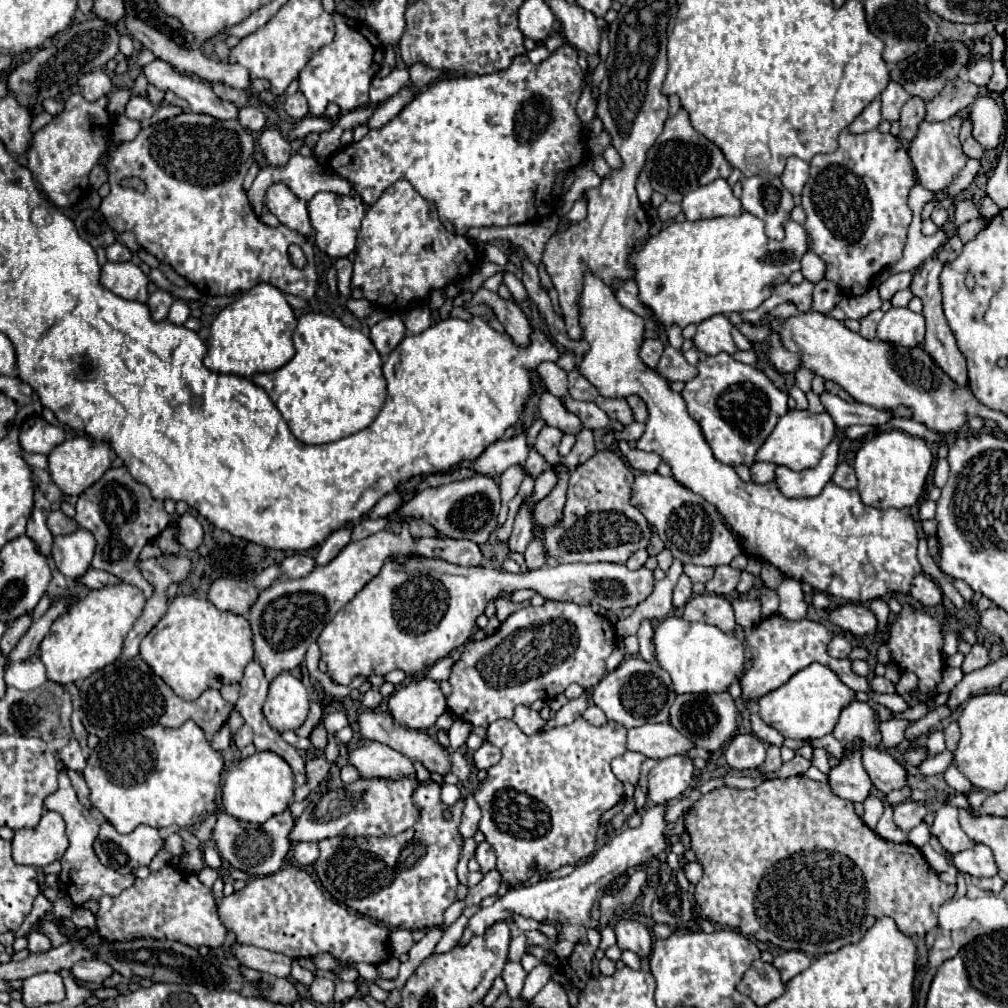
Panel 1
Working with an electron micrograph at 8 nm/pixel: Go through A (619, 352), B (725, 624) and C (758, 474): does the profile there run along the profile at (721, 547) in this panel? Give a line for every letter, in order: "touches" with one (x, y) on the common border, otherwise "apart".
A: touches (714, 507)
B: apart
C: apart

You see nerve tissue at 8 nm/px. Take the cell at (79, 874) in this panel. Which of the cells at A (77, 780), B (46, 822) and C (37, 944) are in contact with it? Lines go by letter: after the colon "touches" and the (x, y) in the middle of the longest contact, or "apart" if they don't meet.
A: touches (74, 789)
B: touches (65, 829)
C: apart

